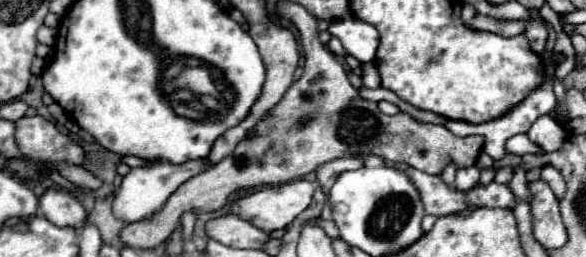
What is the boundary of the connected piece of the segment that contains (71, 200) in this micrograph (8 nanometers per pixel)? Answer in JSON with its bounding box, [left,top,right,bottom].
[39,188,85,228]

